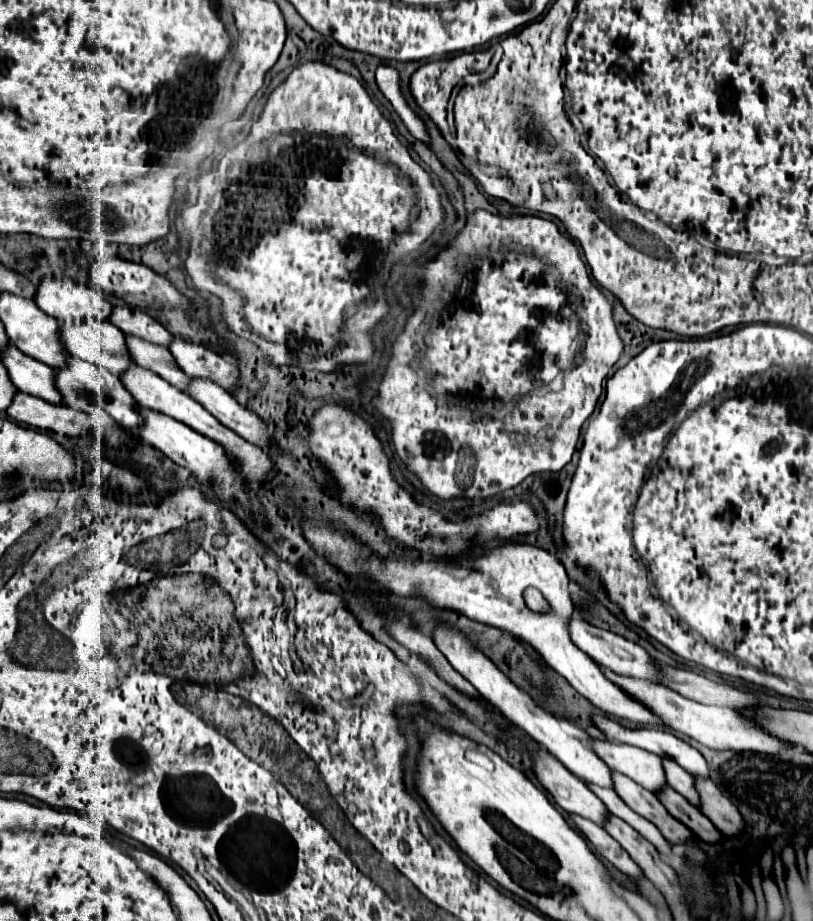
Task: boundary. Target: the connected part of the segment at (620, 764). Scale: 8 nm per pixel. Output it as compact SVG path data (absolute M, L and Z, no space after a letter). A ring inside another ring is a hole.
M590 739L596 755L606 761L610 769L616 769L642 785L644 789L656 793L666 785L662 761L658 755L648 753L644 749L636 749L632 745L616 745L604 739Z

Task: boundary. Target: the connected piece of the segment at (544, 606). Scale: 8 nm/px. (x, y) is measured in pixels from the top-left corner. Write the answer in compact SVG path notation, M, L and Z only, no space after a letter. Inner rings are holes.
M526 589L524 591L524 603L534 609L536 613L540 611L548 611L548 601L542 597L542 593L538 589Z

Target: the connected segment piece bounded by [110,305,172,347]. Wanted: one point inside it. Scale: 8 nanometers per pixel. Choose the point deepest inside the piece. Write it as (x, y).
(129, 320)

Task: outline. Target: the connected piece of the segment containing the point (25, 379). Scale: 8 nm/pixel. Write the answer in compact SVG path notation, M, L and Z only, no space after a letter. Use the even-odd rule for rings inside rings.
M12 343L2 355L2 363L6 365L12 383L24 391L40 397L44 401L52 401L56 405L64 405L60 391L56 389L56 371L32 357L20 353Z

